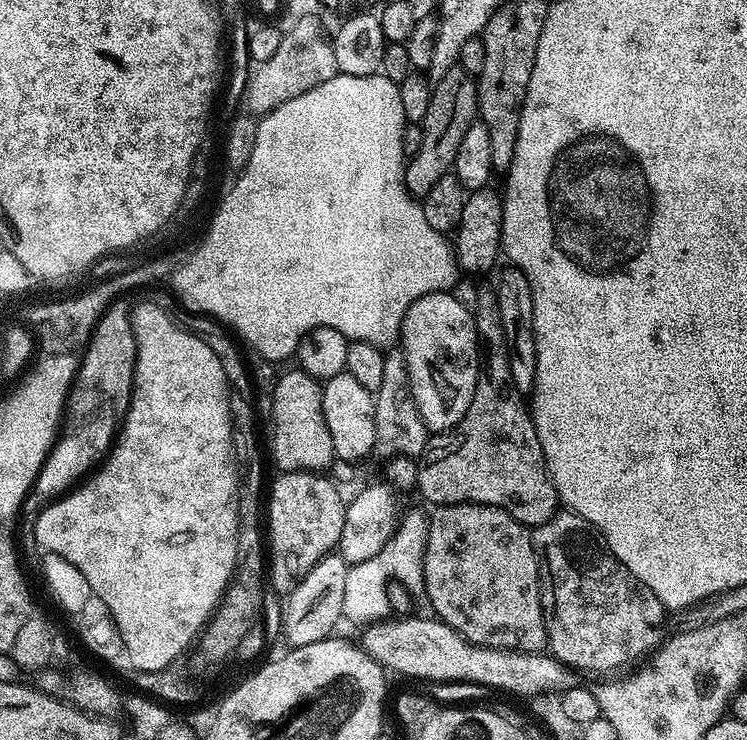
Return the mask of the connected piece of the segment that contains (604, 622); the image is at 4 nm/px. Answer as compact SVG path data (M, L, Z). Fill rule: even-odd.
M557 511L544 525L531 529L532 545L540 567L540 601L544 625L548 631L547 647L561 665L580 672L616 672L644 655L655 653L666 639L664 615L666 609L659 596L650 590L606 546L600 533L584 521L577 512Z

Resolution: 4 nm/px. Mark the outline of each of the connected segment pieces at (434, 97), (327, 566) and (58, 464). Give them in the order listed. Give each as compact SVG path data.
M451 68L431 89L429 109L426 110L422 123L422 150L411 157L404 166L404 188L413 198L423 198L430 194L434 182L438 178L449 175L453 171L458 154L458 145L462 142L466 130L478 120L478 84L463 68Z
M338 554L324 555L309 573L302 578L296 589L286 596L288 605L284 608L284 632L288 635L289 645L299 646L327 640L333 635L336 623L341 623L342 594L346 590L346 574L349 570Z
M116 298L101 314L92 339L79 357L76 378L72 381L72 389L68 391L62 435L45 456L44 465L38 469L36 480L22 505L22 517L26 523L35 525L43 508L75 489L111 453L112 445L128 415L135 383L134 312L131 307L128 309L126 301Z

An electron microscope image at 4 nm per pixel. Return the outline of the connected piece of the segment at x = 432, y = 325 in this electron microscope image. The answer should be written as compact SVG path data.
M431 292L414 301L406 310L398 337L404 349L414 402L432 434L456 427L474 397L479 374L479 342L473 309L452 295L456 294Z

